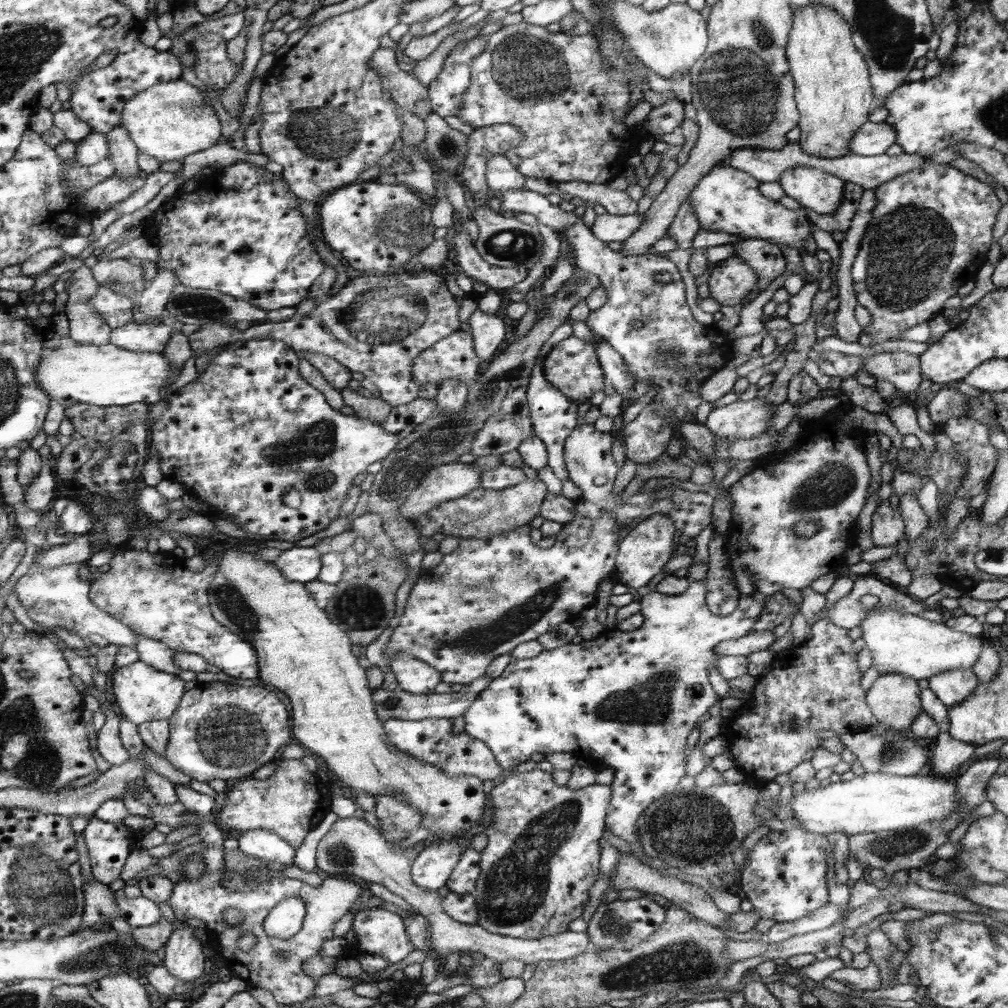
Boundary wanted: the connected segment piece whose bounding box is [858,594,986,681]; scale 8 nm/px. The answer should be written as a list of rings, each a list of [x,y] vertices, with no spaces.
[[[867,594],[860,602],[866,610],[866,617],[858,626],[862,629],[862,640],[872,652],[873,665],[880,676],[902,674],[920,681],[952,670],[971,670],[982,653],[985,639],[957,632],[944,623],[933,622],[920,615],[874,611],[878,602],[876,596]]]

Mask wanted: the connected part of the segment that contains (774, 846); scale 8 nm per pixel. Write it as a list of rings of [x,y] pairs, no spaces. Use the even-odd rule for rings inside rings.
[[[789,826],[786,830],[772,831],[762,837],[747,855],[740,875],[741,896],[750,901],[761,919],[771,918],[777,922],[798,920],[828,902],[826,888],[826,849],[832,846],[823,834],[816,834],[804,828]]]

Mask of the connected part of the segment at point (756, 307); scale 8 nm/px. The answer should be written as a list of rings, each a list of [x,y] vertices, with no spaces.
[[[786,271],[786,278],[777,278],[768,287],[760,292],[754,300],[740,310],[740,321],[738,326],[727,333],[728,338],[734,340],[736,337],[758,335],[764,330],[764,322],[762,320],[763,307],[771,300],[774,292],[783,287],[785,280],[791,276],[793,272]]]

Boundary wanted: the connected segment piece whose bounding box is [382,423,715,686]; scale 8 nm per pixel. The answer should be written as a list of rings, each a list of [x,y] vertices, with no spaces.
[[[592,423],[579,424],[568,435],[568,438],[565,438],[563,446],[565,467],[570,476],[569,479],[582,490],[582,496],[577,500],[577,508],[573,521],[568,524],[562,524],[562,530],[558,535],[554,536],[554,546],[551,546],[550,548],[541,548],[540,546],[537,546],[531,537],[532,530],[530,525],[524,525],[514,529],[508,534],[501,534],[500,536],[493,536],[492,538],[460,538],[462,540],[460,541],[460,545],[451,553],[444,554],[440,564],[437,564],[434,568],[429,568],[428,570],[421,572],[417,578],[417,582],[410,591],[398,627],[389,632],[390,641],[386,643],[386,647],[384,647],[384,651],[382,651],[384,658],[388,658],[389,662],[392,662],[392,660],[398,658],[400,654],[408,654],[408,656],[412,656],[412,658],[416,658],[416,660],[422,660],[422,662],[426,662],[428,665],[432,666],[434,670],[437,670],[442,682],[449,685],[463,684],[466,686],[478,678],[485,677],[485,674],[488,672],[488,666],[492,664],[498,656],[501,656],[502,654],[511,654],[519,644],[528,642],[528,640],[537,640],[538,636],[542,636],[544,632],[547,633],[550,631],[550,628],[557,627],[560,622],[563,623],[566,622],[566,620],[571,620],[570,616],[574,616],[574,614],[578,614],[580,610],[588,608],[588,606],[592,604],[592,600],[594,600],[594,594],[582,594],[582,592],[596,592],[596,590],[598,590],[598,584],[600,584],[604,578],[614,578],[616,576],[617,552],[620,541],[624,539],[629,532],[632,532],[632,529],[637,524],[640,524],[640,521],[649,516],[653,516],[653,513],[666,514],[668,517],[674,519],[674,524],[678,527],[680,533],[684,533],[692,539],[698,536],[700,531],[704,530],[704,528],[711,523],[711,508],[715,501],[715,496],[712,494],[695,491],[691,492],[678,487],[674,488],[676,492],[674,492],[672,497],[668,497],[668,500],[660,499],[660,501],[652,501],[648,500],[649,493],[640,493],[633,495],[628,501],[621,501],[618,496],[621,495],[622,492],[614,493],[612,491],[612,486],[614,486],[616,475],[618,474],[618,466],[612,458],[612,453],[610,451],[611,443],[611,435],[608,432],[598,431]]]

